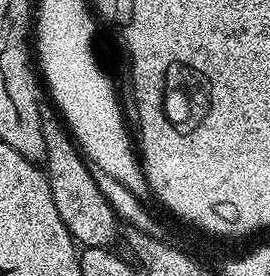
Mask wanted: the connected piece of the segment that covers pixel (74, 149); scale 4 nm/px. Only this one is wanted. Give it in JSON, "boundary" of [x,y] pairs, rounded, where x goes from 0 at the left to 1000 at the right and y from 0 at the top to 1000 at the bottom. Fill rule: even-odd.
{"boundary":[[[196,380],[156,384],[156,460],[170,511],[163,627],[193,681],[207,768],[222,768],[222,797],[237,797],[237,826],[252,826],[293,895],[419,895],[419,877],[437,862],[444,793],[407,750],[407,732],[374,703],[356,652],[344,649],[344,612],[326,598],[289,518],[274,511],[241,438]]]}

